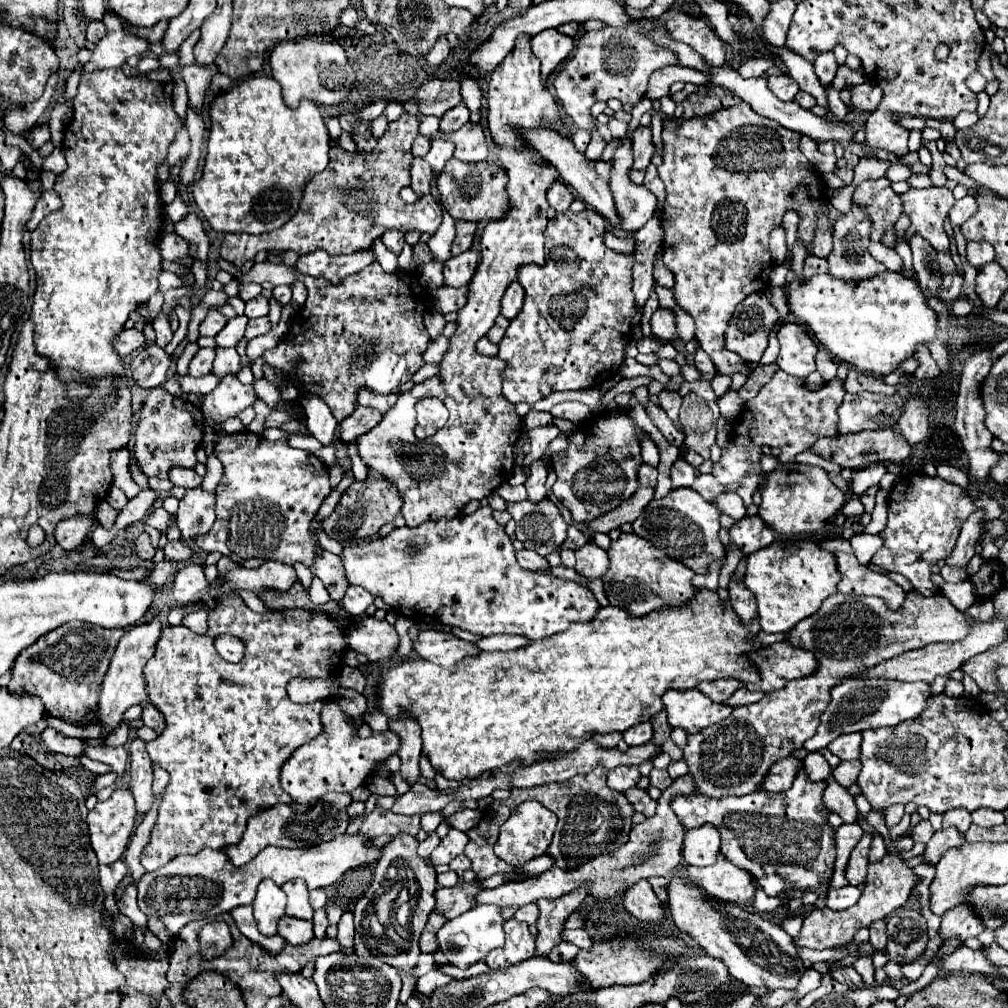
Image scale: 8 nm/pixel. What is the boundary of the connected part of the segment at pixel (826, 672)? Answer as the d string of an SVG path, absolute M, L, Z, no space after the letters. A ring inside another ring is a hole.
M908 591L904 605L894 611L888 609L886 603L878 597L860 597L860 595L844 595L844 593L834 593L828 597L818 613L810 615L808 619L802 619L794 629L786 633L786 641L798 649L812 651L814 657L818 659L818 667L812 675L788 681L786 687L766 693L758 703L754 705L744 705L744 707L734 707L730 719L724 719L722 723L714 723L706 729L702 729L696 735L688 735L688 743L682 749L684 761L690 769L690 775L694 775L694 787L698 787L700 795L706 795L710 799L722 799L726 795L748 795L754 793L762 787L762 779L766 779L766 771L784 757L790 757L796 749L804 745L810 735L818 729L818 719L822 711L826 711L826 703L830 703L830 691L842 683L848 677L864 673L868 667L874 667L894 655L912 651L912 649L922 649L930 643L938 641L960 641L966 637L970 627L980 625L986 621L980 621L976 617L966 615L964 611L958 611L948 597L944 595L932 595L924 597L918 591Z

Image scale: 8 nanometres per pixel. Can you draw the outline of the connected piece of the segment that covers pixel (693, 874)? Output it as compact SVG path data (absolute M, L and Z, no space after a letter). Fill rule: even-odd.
M718 855L718 861L710 867L688 865L688 879L712 897L738 905L752 905L754 901L754 883L750 873L730 863L724 855Z

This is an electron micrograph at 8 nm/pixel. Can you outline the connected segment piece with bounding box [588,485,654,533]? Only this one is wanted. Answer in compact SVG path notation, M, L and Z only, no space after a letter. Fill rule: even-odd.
M640 485L638 491L630 499L626 499L620 507L594 521L588 521L588 525L592 527L592 533L608 533L610 529L618 529L624 523L632 523L652 499L654 499L654 489Z

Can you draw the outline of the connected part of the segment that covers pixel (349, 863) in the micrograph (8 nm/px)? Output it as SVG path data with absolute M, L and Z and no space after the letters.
M338 835L334 841L306 849L266 847L244 867L234 867L224 851L214 849L202 849L198 855L178 855L168 865L138 879L138 907L146 917L158 917L172 933L178 933L178 929L190 921L228 913L238 905L250 905L256 897L258 883L266 877L276 885L302 879L308 889L328 887L348 869L378 859L378 849L368 849L366 845L368 839L362 835Z

